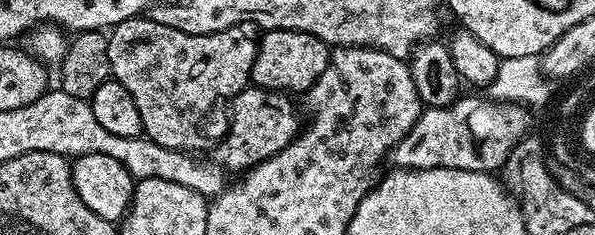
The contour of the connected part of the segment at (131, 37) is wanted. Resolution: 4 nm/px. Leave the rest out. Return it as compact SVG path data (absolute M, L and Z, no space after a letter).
M139 16L124 20L119 26L113 27L109 31L106 39L108 44L108 64L110 65L113 81L120 83L124 88L128 88L128 96L132 96L132 100L136 100L136 109L139 110L140 120L142 121L142 134L156 140L156 144L164 144L164 148L176 148L183 152L194 152L197 151L197 146L202 142L202 117L217 104L218 98L233 99L235 94L251 85L250 73L258 51L259 37L259 27L253 26L251 22L244 22L240 26L229 26L227 30L221 30L215 34L189 34L188 32L180 32L180 28L168 28L168 24L160 24L156 20L149 18L149 16Z

